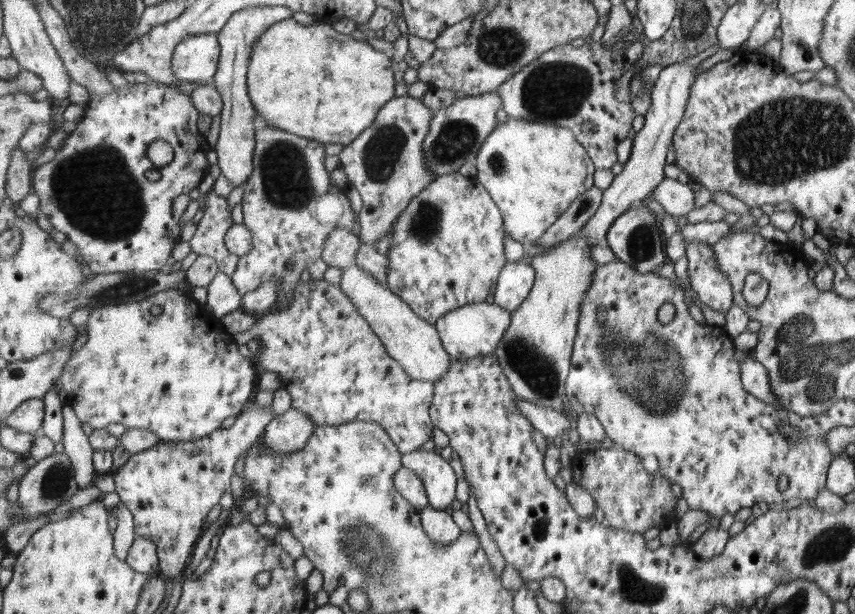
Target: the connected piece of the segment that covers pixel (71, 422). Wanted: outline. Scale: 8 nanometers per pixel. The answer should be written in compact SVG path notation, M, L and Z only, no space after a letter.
M64 405L64 448L76 470L76 484L79 488L92 488L94 483L93 454L94 450L84 434L82 422L72 410L72 406Z

